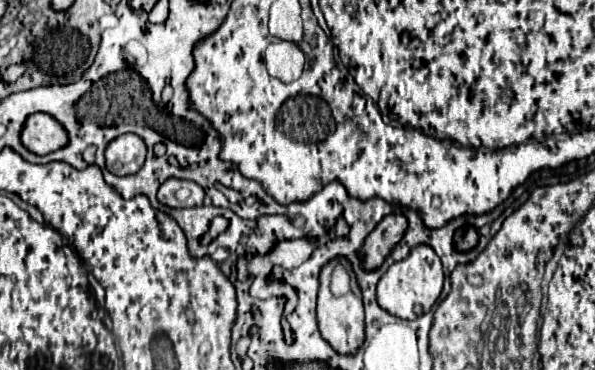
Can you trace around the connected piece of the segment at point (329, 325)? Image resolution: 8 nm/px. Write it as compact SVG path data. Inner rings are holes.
M330 260L328 264L324 264L324 268L320 270L320 290L318 290L318 302L316 302L316 318L318 318L318 328L322 338L326 338L332 348L340 354L354 354L362 342L364 342L364 306L362 306L362 292L360 286L356 282L356 278L352 278L350 290L336 298L330 292L330 274L334 268L336 260Z

